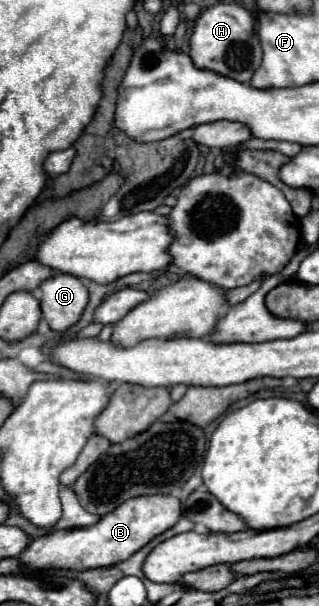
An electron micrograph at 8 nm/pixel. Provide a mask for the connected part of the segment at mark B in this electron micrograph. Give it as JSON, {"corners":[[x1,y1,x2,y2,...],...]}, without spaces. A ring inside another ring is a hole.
{"corners":[[152,494,138,496,122,502,116,510,102,516,102,520,94,526,52,530,40,538,36,538,22,554,20,562,30,568,70,568,70,570,86,570,86,568,102,568,118,564,146,546,154,536,172,528,182,516,182,502,170,494]]}

